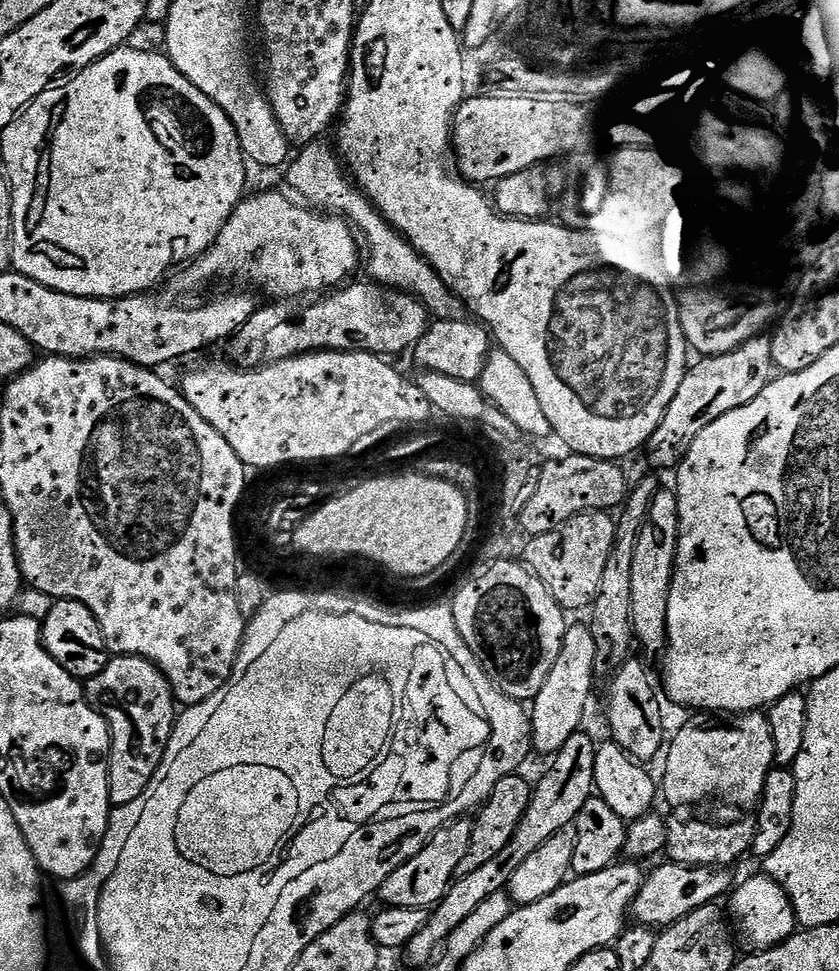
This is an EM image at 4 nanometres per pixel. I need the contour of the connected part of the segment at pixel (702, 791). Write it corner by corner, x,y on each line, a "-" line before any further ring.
736,714
728,720
725,724
720,724
717,728
695,728
694,725
688,724
676,737
671,737
670,743
666,748
666,755
664,760
664,784
662,780
662,796
672,803
671,807
676,810
685,810
691,804
704,804
707,800
721,800
724,804
729,804
732,808
752,808
755,809
759,805
762,798
762,790
766,786
766,778
772,772
776,759
774,758
774,734
770,734
770,722
767,715
764,714

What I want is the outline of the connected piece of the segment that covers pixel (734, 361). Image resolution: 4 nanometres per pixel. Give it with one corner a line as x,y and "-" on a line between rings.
768,334
749,340
735,352
706,356
697,361
684,373
682,386
678,386
678,394
674,394
674,402
670,402
662,422
646,445
648,460
656,468
675,469
708,426
735,408
754,402
754,398
758,398
758,394
762,394
774,379
772,338

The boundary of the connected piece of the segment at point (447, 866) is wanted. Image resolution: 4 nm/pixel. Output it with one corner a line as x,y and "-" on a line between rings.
457,818
436,831
421,852
398,866
398,870
394,870
394,874
382,882
378,893
381,905
389,908
435,908
457,879
462,858
466,858
466,850
470,850
472,826
471,819

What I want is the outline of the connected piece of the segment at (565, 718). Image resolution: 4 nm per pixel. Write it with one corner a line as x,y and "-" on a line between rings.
573,623
562,638
562,650
558,654
558,662
554,662
554,670
550,670
550,678
546,678
546,686
536,695
530,704
532,722
532,746
537,753
555,754
575,732
581,731
584,711
588,708
588,699
592,696
592,679
596,676
596,647
594,634
587,623

